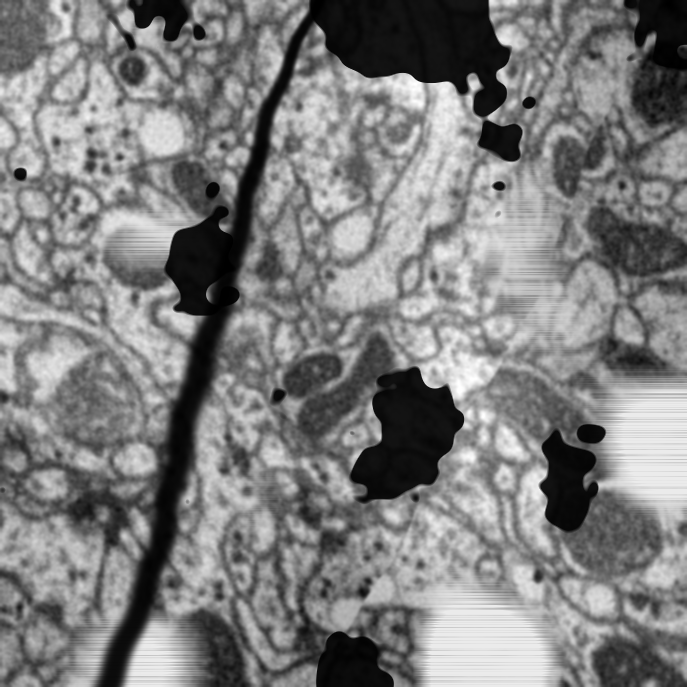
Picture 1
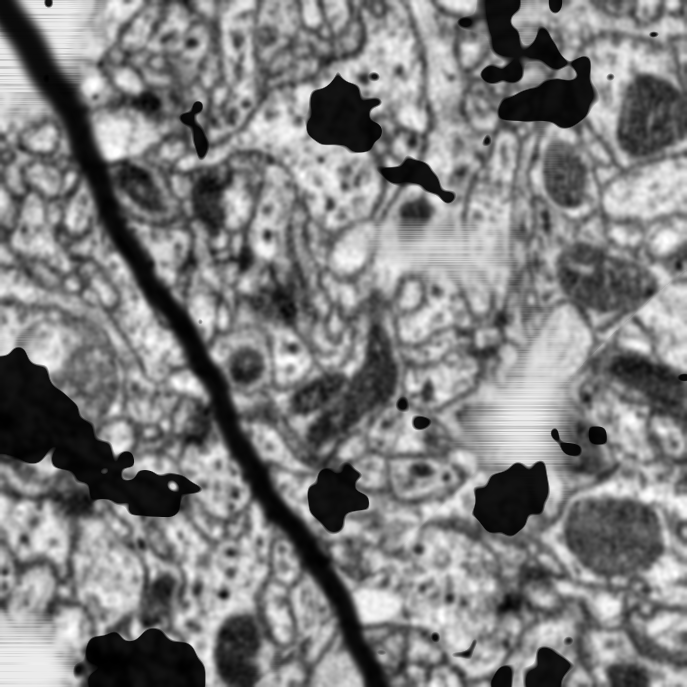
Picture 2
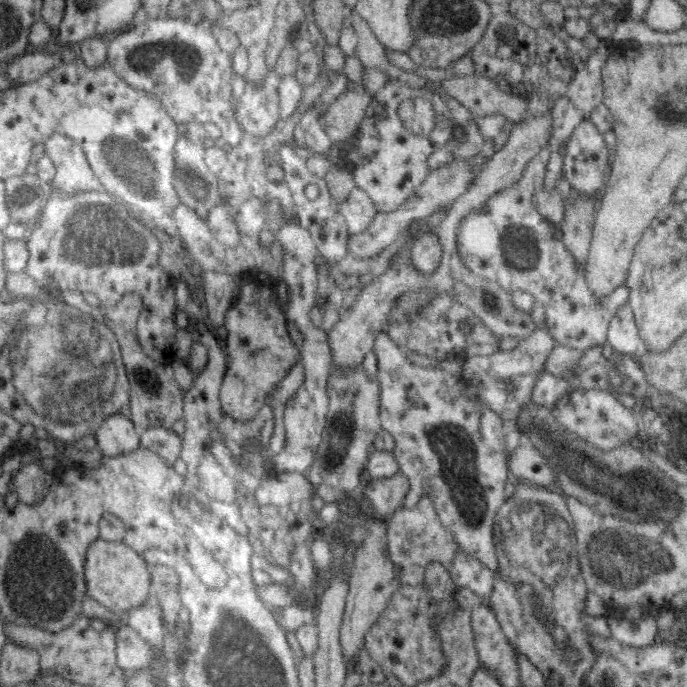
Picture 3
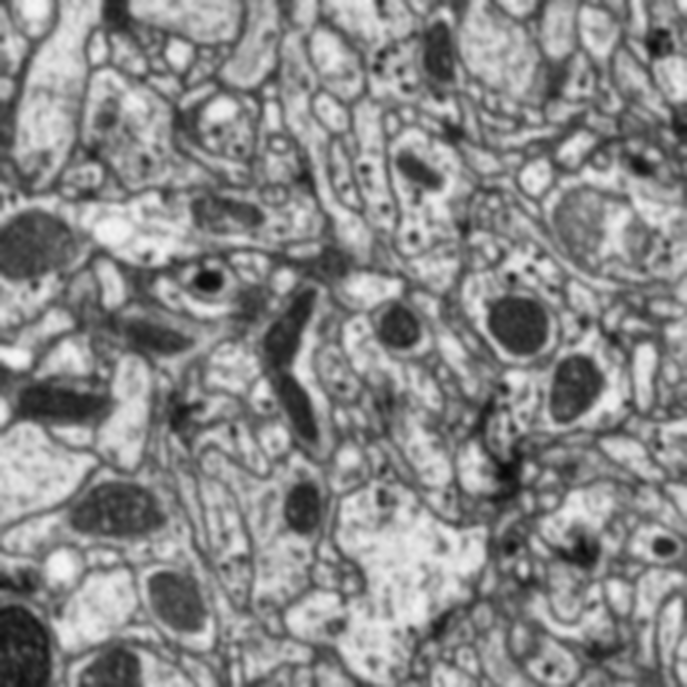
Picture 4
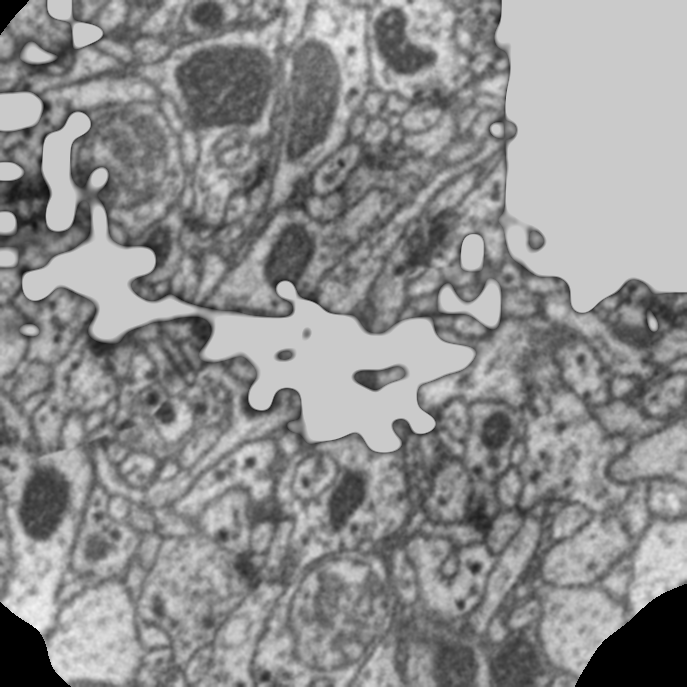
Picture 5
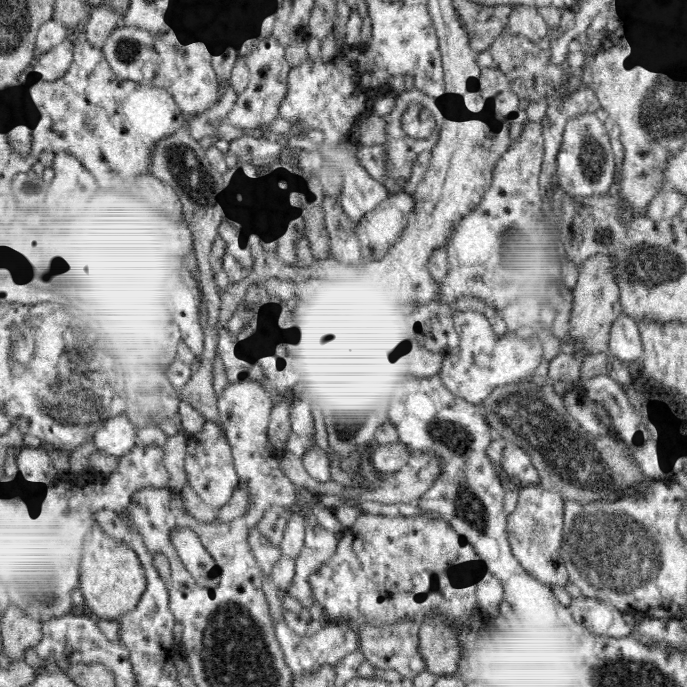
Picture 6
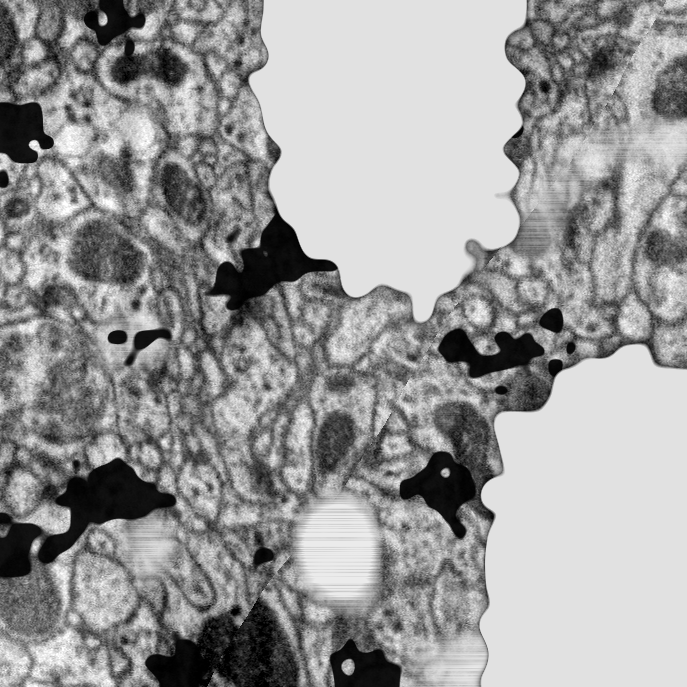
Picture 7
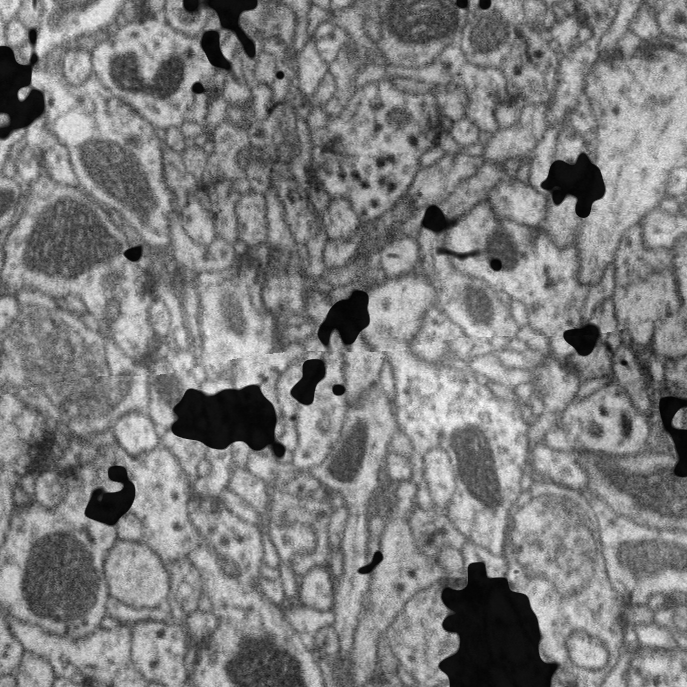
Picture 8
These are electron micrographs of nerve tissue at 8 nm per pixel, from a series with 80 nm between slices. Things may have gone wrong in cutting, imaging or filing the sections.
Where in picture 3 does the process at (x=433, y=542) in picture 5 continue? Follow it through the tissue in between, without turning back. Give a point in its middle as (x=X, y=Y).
(x=597, y=416)

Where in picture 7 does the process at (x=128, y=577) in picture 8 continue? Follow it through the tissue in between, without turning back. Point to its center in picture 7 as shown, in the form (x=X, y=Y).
(x=104, y=595)

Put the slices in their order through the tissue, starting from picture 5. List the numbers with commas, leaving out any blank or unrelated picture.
5, 8, 3, 7, 6, 1, 2, 4

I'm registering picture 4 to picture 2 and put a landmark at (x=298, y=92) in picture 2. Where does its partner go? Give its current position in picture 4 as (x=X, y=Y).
(x=456, y=589)

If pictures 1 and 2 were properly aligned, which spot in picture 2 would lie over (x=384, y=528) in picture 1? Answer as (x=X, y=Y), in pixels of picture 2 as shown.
(x=374, y=544)

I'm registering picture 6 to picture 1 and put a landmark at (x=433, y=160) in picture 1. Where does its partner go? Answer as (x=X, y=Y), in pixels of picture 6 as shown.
(x=455, y=151)

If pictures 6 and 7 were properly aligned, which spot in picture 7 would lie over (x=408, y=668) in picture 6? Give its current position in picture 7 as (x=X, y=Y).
(x=418, y=652)

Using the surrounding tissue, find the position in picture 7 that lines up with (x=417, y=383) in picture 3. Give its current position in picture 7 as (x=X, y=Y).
(x=427, y=367)

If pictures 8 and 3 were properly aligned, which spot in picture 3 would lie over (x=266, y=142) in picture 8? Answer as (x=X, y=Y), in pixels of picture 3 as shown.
(x=285, y=140)

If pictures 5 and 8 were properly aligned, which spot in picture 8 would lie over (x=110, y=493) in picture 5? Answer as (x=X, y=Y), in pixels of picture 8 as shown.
(x=314, y=635)

